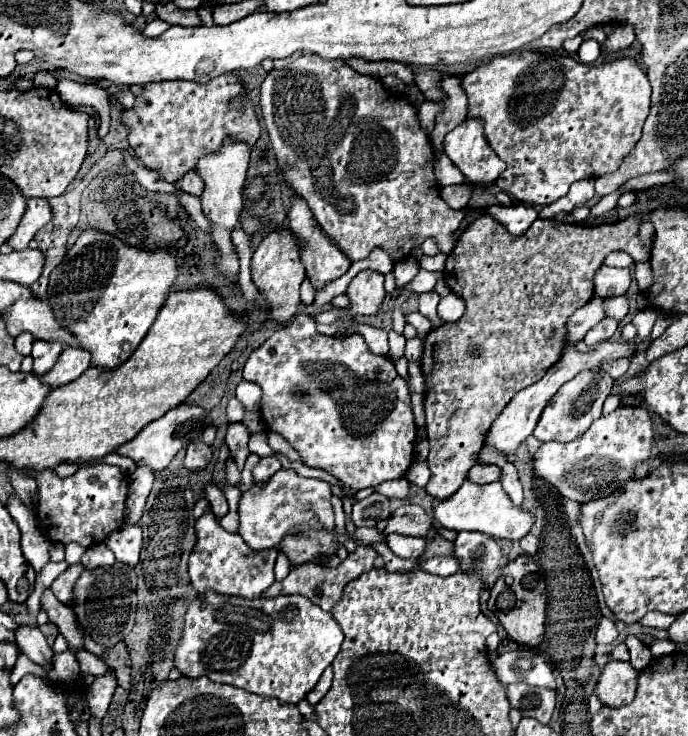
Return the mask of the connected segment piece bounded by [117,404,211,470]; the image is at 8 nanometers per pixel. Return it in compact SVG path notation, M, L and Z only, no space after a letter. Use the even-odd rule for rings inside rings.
M181 404L173 410L169 410L165 416L161 416L159 420L153 420L151 424L147 424L133 440L121 444L117 448L117 452L121 456L129 456L133 458L139 466L149 466L153 470L163 470L169 466L169 462L173 460L173 456L187 446L189 442L195 442L201 438L201 434L205 432L205 428L211 426L211 418L205 414L205 410L201 406L195 404Z

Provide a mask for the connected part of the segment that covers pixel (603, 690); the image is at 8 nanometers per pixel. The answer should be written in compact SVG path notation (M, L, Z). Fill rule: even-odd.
M609 658L595 688L599 700L613 708L629 704L635 696L635 676L637 670L629 662Z

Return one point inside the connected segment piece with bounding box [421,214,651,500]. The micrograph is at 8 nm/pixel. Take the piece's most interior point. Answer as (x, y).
(519, 291)

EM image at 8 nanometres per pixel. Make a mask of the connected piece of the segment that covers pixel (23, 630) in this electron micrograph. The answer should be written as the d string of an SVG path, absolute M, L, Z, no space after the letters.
M21 624L15 630L15 644L23 654L27 654L29 660L41 664L43 668L49 668L53 650L51 650L51 646L47 646L45 636L39 632L39 628Z

